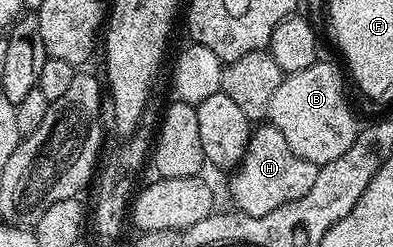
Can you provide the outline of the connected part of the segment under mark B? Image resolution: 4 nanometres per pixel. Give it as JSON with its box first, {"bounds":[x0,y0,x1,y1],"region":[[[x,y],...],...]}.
{"bounds":[267,58,357,166],"region":[[[319,58],[307,70],[290,72],[284,77],[279,90],[271,98],[267,112],[273,115],[272,123],[287,138],[291,150],[305,160],[318,166],[329,163],[341,155],[350,155],[353,152],[353,143],[357,140],[357,120],[345,101],[345,92],[341,89],[341,72],[325,58]]]}

